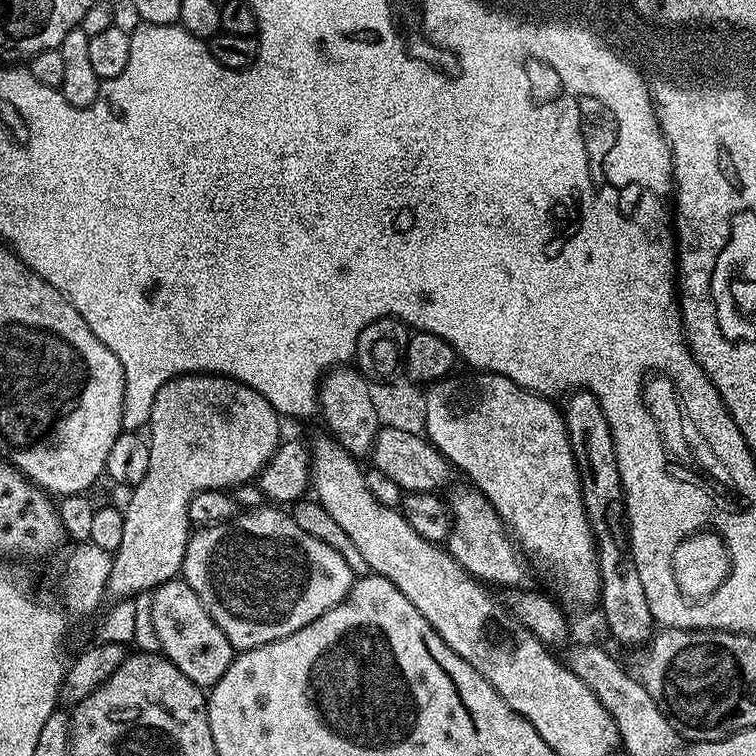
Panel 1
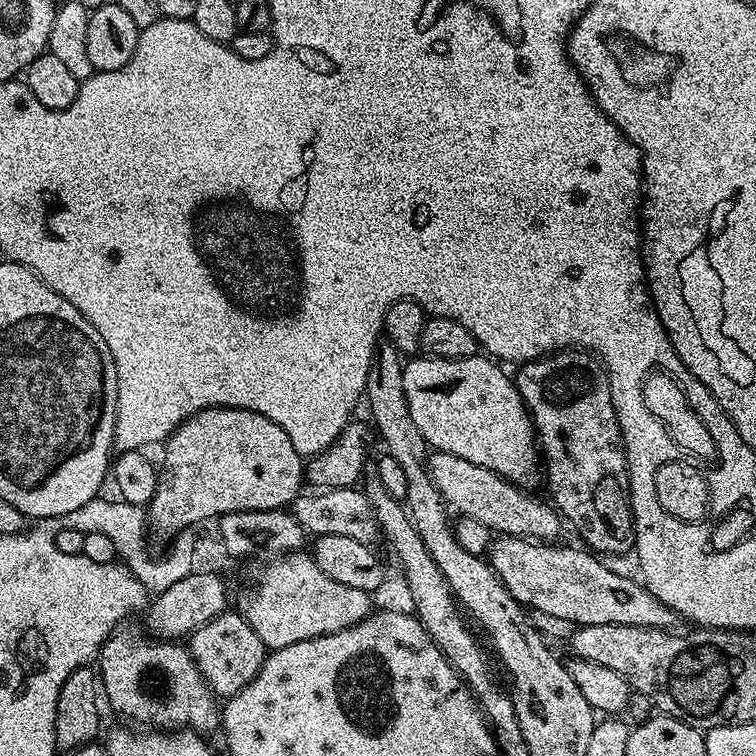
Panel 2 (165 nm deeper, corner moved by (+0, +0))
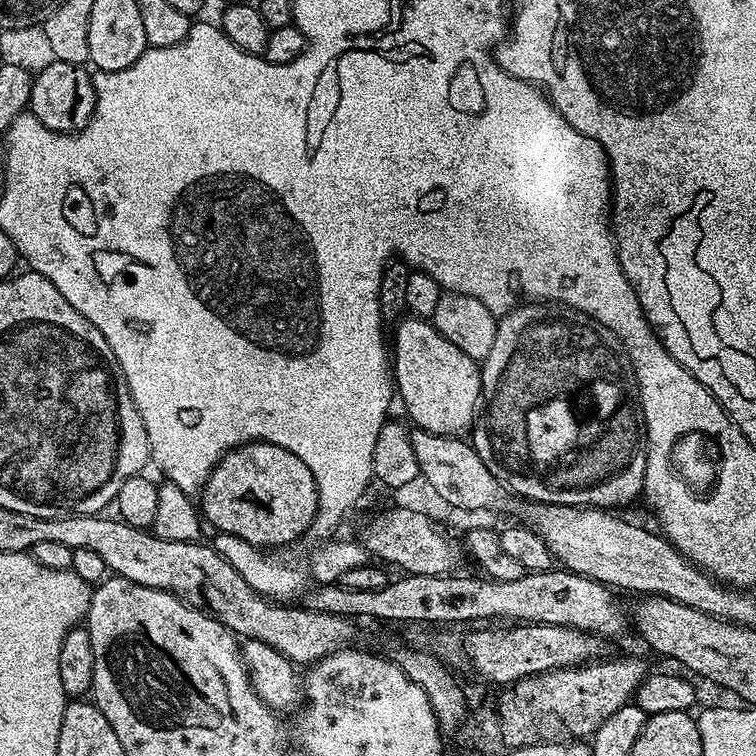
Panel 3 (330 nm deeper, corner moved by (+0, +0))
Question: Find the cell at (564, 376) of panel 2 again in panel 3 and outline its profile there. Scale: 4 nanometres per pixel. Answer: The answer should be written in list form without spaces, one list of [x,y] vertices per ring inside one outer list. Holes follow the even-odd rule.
[[[525,302],[516,308],[511,308],[505,316],[499,317],[494,346],[490,346],[490,354],[480,364],[480,399],[482,407],[471,429],[470,443],[472,449],[486,462],[486,470],[498,478],[505,489],[525,496],[528,502],[538,504],[567,504],[569,506],[587,506],[605,510],[620,510],[623,504],[628,504],[644,490],[644,475],[646,474],[646,454],[648,439],[644,429],[644,416],[638,403],[636,375],[632,369],[630,358],[622,346],[622,342],[602,322],[590,318],[576,308],[555,302]]]

